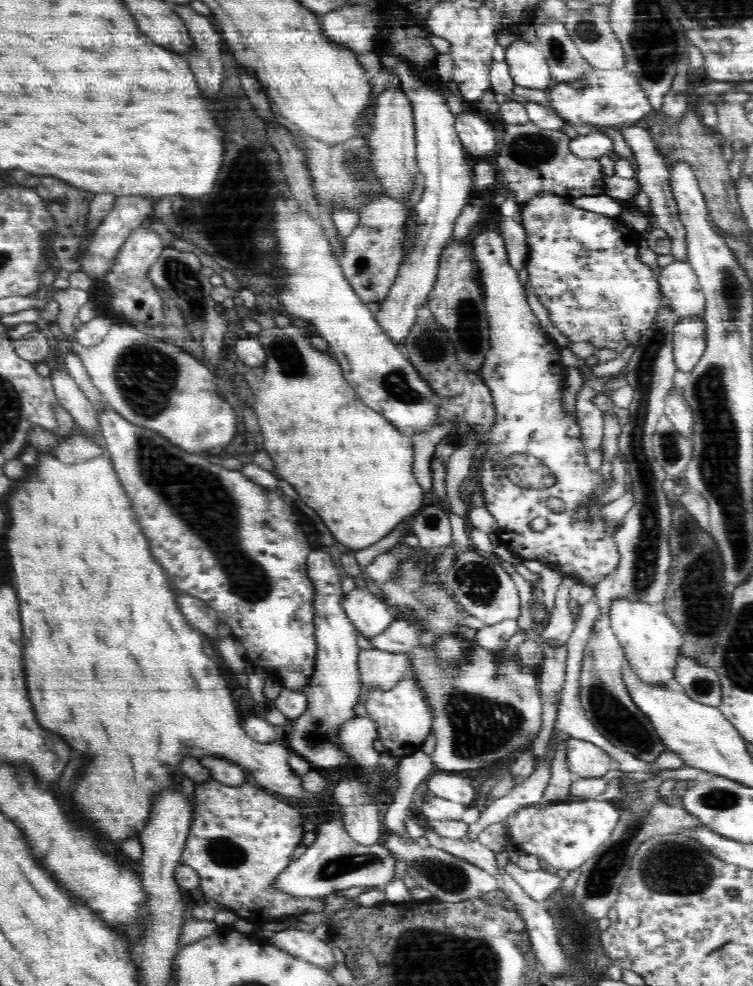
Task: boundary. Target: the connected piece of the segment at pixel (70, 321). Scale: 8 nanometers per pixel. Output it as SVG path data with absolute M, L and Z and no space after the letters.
M68 288L68 290L56 289L53 300L58 303L59 313L56 321L65 338L75 340L74 320L80 310L86 308L88 293L86 291Z

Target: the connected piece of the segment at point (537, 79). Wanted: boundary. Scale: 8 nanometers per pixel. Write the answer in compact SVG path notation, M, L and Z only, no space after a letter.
M519 37L506 47L505 61L516 86L544 90L552 84L553 78L547 60L536 44Z

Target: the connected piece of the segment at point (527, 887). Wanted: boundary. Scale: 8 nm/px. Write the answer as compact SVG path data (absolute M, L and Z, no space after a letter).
M511 860L506 864L505 871L523 888L536 902L544 903L546 899L556 894L562 886L562 877L558 876L551 869L545 870L524 870L518 867Z

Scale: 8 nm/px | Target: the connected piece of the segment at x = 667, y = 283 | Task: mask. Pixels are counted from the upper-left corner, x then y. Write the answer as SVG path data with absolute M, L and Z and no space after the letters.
M675 259L666 268L661 268L659 272L659 283L662 297L668 301L670 307L678 317L699 317L700 314L704 314L706 301L697 279L696 273L694 273L690 264L684 261Z

